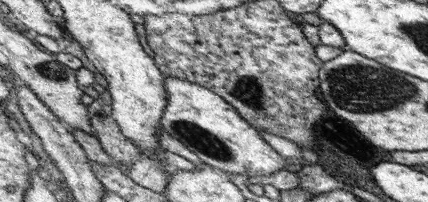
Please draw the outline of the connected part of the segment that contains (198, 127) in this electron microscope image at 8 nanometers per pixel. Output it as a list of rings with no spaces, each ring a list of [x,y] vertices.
[[[172,74],[165,76],[165,86],[167,108],[163,112],[163,129],[178,138],[204,164],[231,175],[245,172],[249,176],[266,176],[284,170],[284,166],[291,161],[278,154],[219,94]]]

